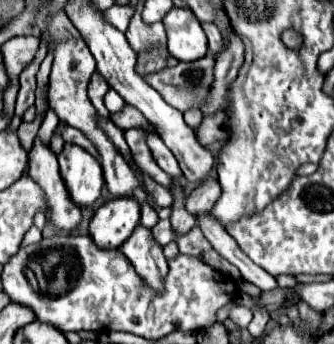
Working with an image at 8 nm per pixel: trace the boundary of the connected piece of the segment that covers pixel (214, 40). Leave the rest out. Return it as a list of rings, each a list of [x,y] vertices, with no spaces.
[[[203,24],[203,30],[209,38],[209,52],[215,54],[223,48],[223,36],[221,36],[221,30],[215,26],[215,24]]]

